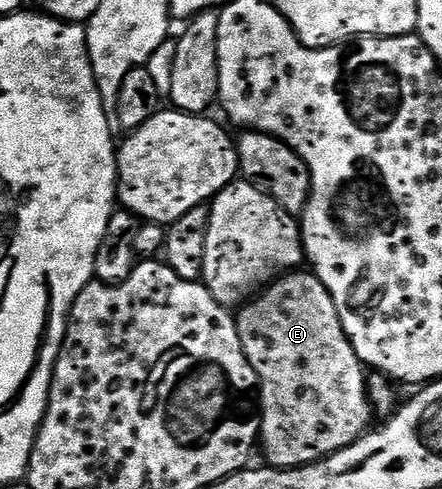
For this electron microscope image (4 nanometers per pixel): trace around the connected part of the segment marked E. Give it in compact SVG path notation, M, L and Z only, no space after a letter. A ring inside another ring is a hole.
M293 271L277 278L255 299L249 300L235 314L235 319L242 351L260 380L258 445L261 450L264 448L264 457L268 460L265 462L271 468L300 469L304 465L312 465L350 447L369 432L374 410L368 396L369 378L364 377L366 366L358 359L342 327L334 299L314 273Z

